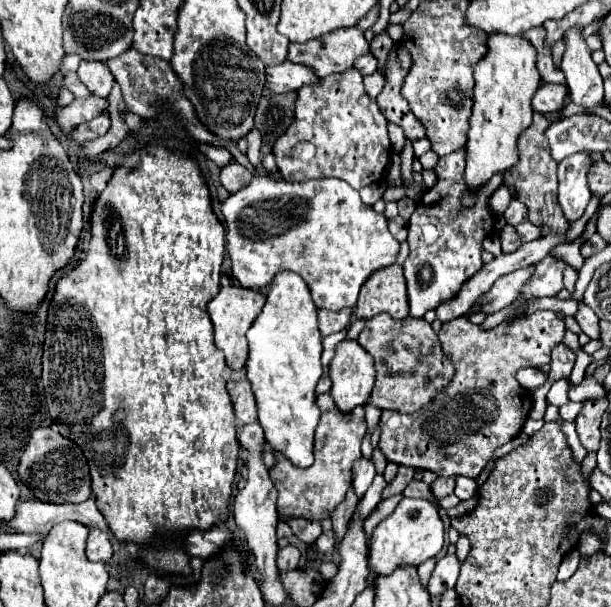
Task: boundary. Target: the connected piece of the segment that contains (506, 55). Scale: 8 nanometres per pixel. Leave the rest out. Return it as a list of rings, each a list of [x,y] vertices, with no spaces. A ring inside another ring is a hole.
[[[493,32],[487,36],[487,54],[475,66],[475,94],[473,94],[473,114],[469,118],[469,134],[467,134],[467,166],[465,166],[465,182],[467,186],[485,184],[495,172],[505,172],[517,162],[517,138],[531,124],[533,108],[531,98],[541,84],[539,70],[535,66],[537,50],[523,34],[501,34]]]

